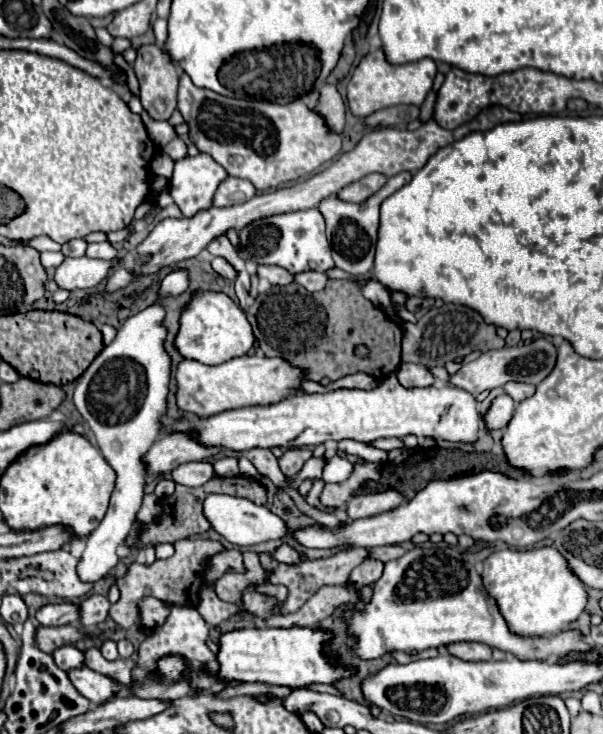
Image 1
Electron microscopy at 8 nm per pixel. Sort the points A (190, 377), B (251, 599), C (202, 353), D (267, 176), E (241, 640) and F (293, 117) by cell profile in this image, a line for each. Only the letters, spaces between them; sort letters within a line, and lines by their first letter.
A
B
C
D F
E

